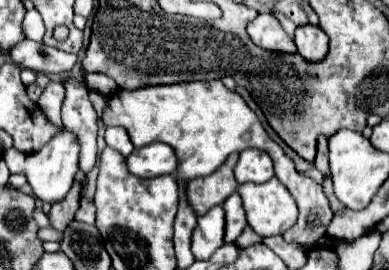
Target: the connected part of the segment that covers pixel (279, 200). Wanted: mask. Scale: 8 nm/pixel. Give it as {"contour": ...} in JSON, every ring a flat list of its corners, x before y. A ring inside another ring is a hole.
{"contour":[[272,178,264,184,238,186,250,228,258,236,284,234,298,218,298,206,288,188]]}

